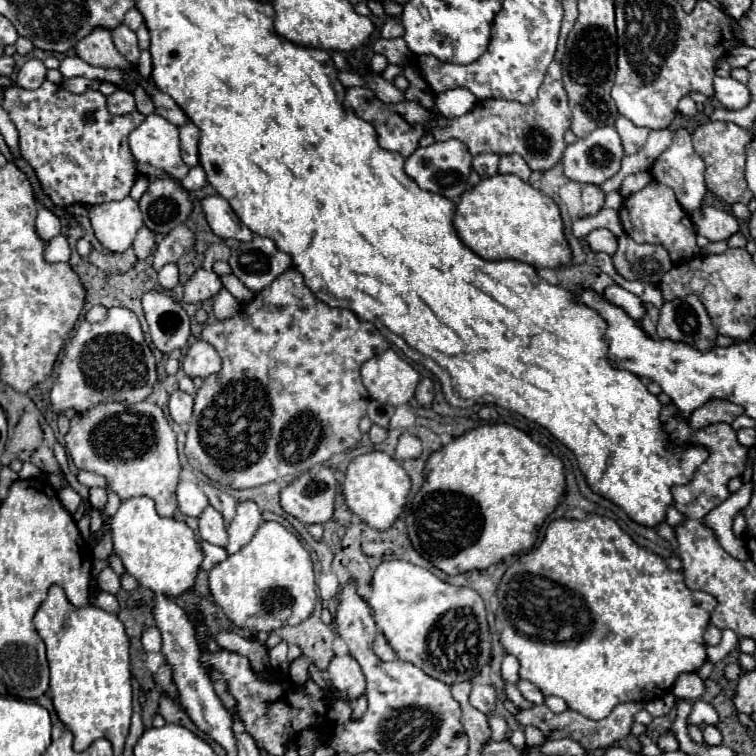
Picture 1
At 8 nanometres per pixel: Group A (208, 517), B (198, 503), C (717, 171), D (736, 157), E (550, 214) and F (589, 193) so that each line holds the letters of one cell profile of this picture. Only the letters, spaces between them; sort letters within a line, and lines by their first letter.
A
B
C D
E
F

